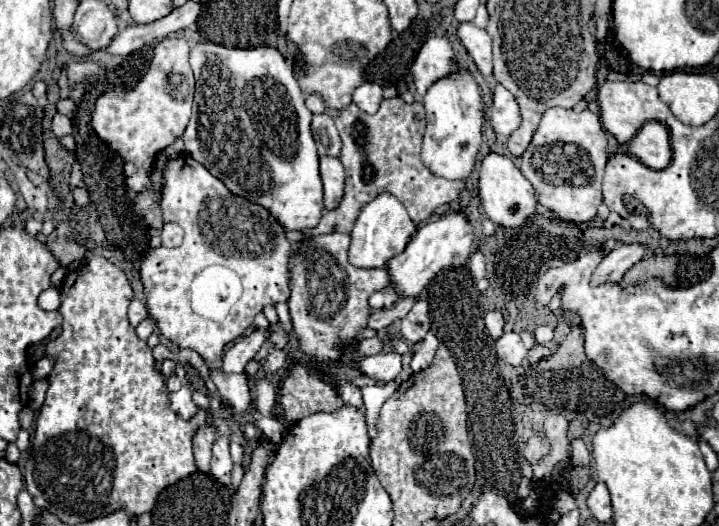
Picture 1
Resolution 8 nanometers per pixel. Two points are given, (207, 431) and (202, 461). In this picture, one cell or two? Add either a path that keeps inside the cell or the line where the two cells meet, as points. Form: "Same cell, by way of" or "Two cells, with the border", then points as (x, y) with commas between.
Same cell, by way of (202, 440)

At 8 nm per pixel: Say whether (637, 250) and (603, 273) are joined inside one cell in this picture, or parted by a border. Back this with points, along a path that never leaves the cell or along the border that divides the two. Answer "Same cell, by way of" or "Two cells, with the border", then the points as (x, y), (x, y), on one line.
Same cell, by way of (617, 257)

